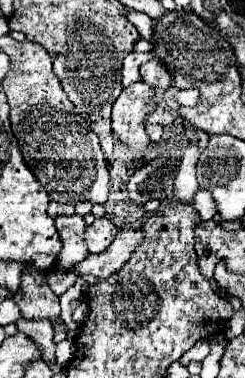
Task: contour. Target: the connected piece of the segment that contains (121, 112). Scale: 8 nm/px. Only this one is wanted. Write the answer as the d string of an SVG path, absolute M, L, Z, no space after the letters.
M144 81L124 87L112 109L112 131L134 153L144 153L150 139L146 135L146 117L158 107L156 91Z

